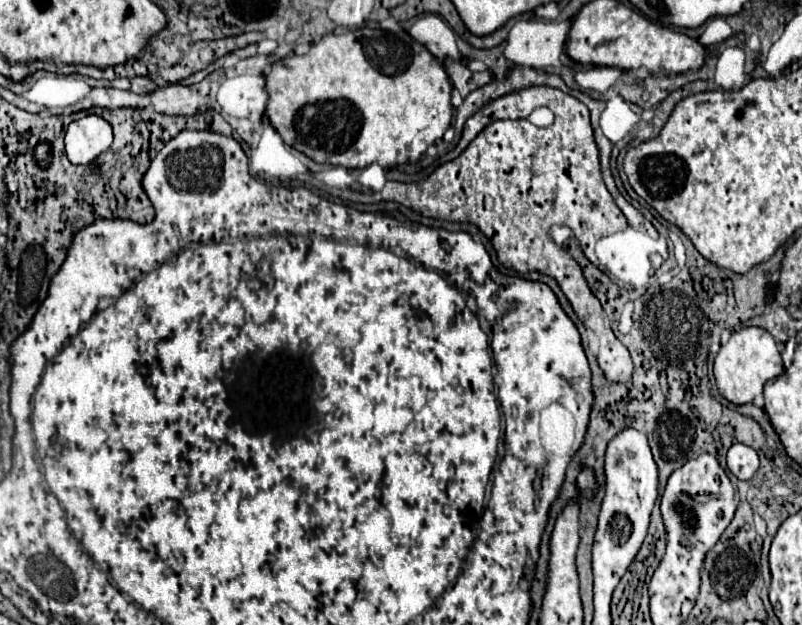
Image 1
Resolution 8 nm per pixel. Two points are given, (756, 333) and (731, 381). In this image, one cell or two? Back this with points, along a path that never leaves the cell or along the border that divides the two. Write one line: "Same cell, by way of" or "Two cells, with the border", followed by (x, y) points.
Same cell, by way of (749, 362)

